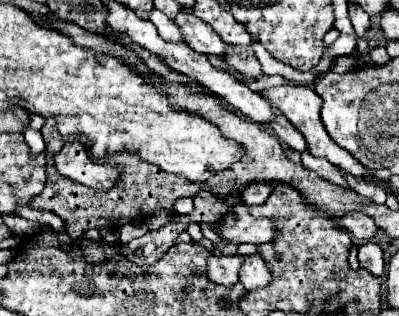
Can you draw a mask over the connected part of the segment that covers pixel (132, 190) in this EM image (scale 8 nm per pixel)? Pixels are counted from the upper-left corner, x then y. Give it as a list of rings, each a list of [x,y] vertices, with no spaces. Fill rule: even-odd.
[[[46,118],[46,124],[42,128],[42,136],[44,136],[44,144],[46,144],[48,180],[46,180],[46,188],[36,198],[32,198],[30,206],[56,212],[66,222],[66,230],[68,230],[70,238],[80,238],[88,228],[120,228],[128,222],[144,222],[158,208],[168,210],[168,204],[174,204],[174,202],[162,202],[162,200],[180,198],[178,194],[170,192],[170,188],[174,188],[174,184],[172,184],[174,176],[164,176],[164,172],[162,172],[162,176],[144,176],[144,174],[148,174],[148,170],[152,174],[152,166],[148,166],[146,162],[132,162],[132,154],[116,154],[118,166],[124,168],[126,174],[122,178],[122,184],[118,188],[112,188],[110,192],[96,192],[96,190],[90,190],[82,184],[76,184],[74,180],[62,178],[60,172],[54,170],[52,156],[56,156],[60,152],[64,142],[62,142],[62,134],[52,126],[50,118]],[[164,178],[168,178],[166,182],[170,184],[170,186],[166,186],[166,194],[162,194]]]

